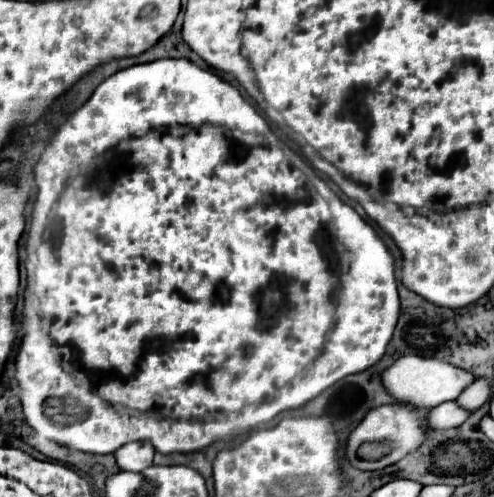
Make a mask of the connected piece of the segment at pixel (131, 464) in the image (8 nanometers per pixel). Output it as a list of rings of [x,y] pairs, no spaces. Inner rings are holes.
[[[131,442],[115,452],[117,466],[129,472],[141,472],[153,464],[153,446],[149,442]]]

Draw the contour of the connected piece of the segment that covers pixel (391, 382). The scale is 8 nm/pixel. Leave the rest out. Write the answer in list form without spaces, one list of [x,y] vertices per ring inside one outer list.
[[[401,356],[381,374],[381,382],[385,390],[399,404],[411,404],[415,408],[433,408],[437,404],[455,400],[463,392],[463,388],[467,388],[473,380],[475,378],[471,372],[447,364],[443,360],[425,358],[425,356]]]

